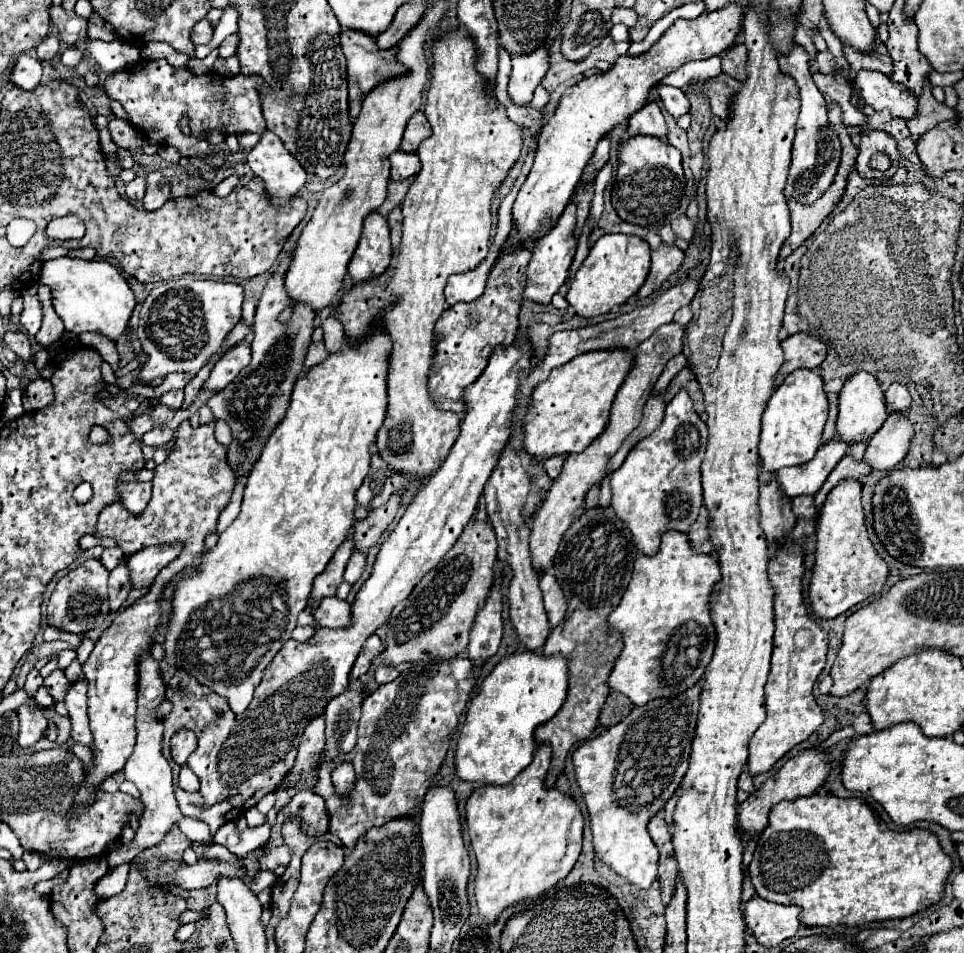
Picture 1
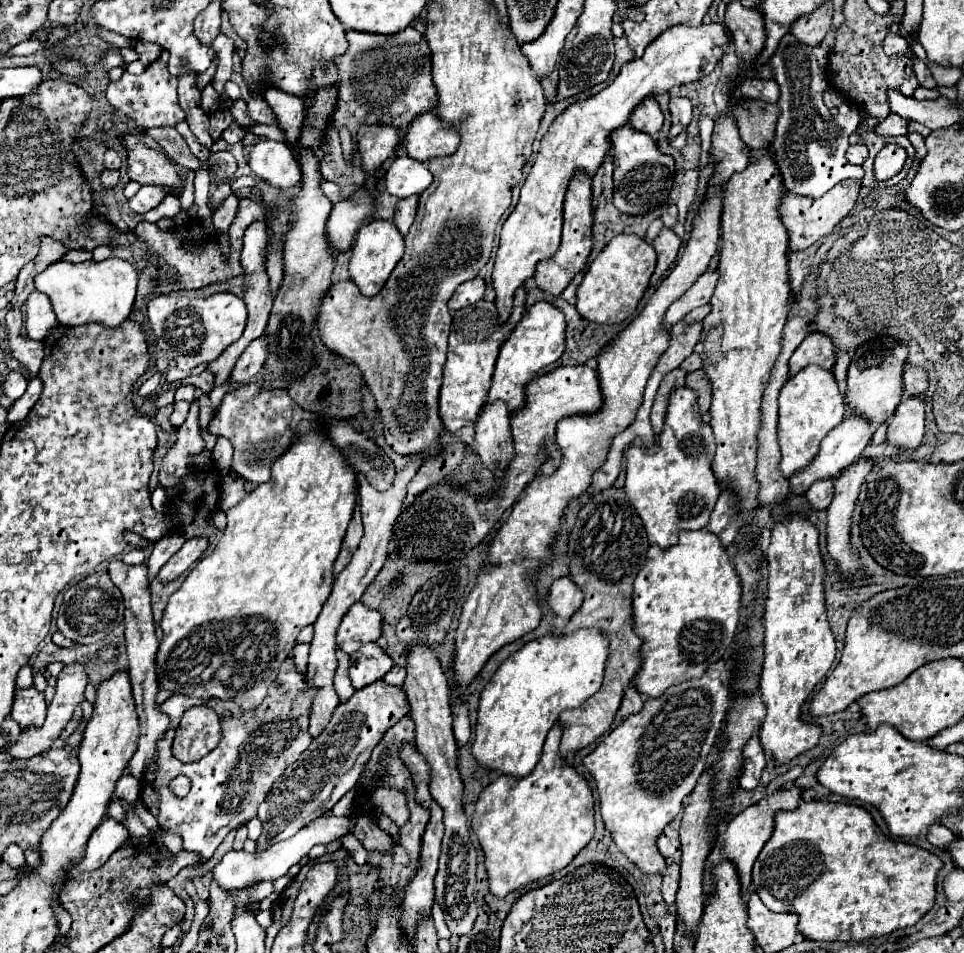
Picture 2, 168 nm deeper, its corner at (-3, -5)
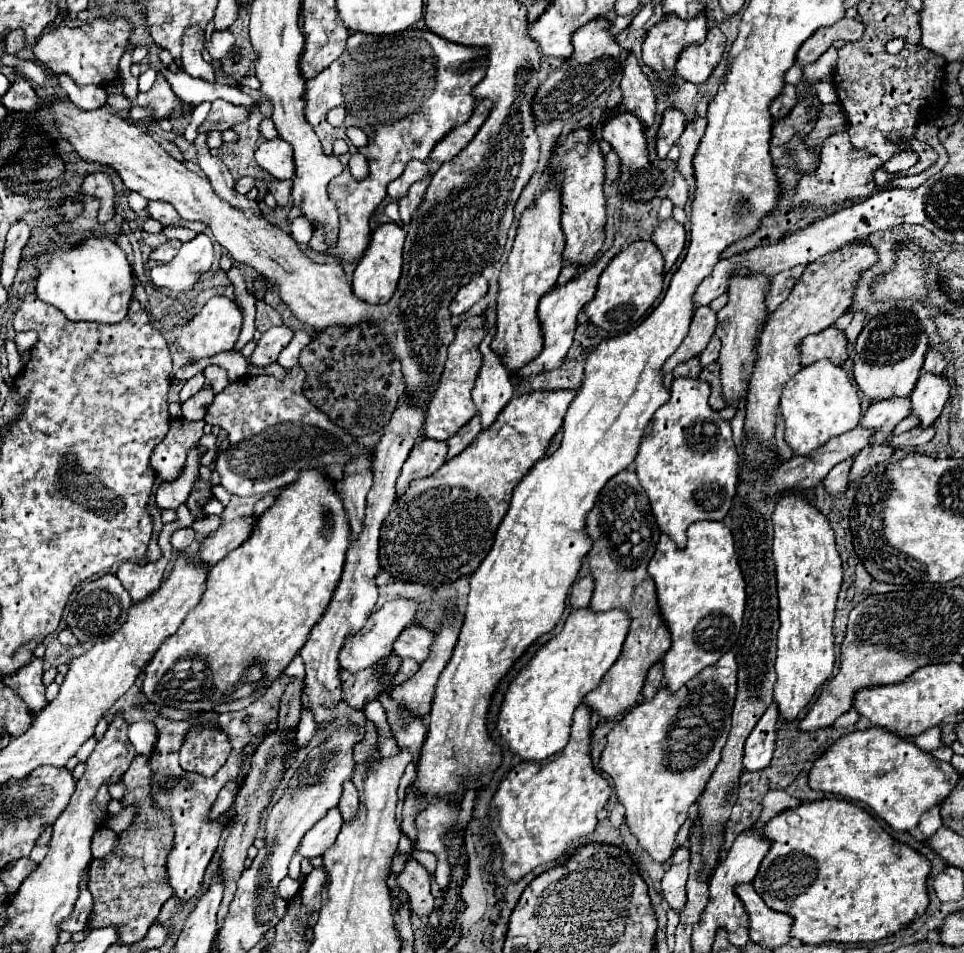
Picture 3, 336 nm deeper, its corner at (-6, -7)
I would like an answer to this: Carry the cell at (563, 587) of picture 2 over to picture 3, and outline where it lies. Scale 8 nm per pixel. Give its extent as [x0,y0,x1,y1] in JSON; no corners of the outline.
[569,575,595,609]

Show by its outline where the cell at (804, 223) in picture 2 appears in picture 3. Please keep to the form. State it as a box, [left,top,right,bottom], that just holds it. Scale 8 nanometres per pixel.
[793,131,881,207]

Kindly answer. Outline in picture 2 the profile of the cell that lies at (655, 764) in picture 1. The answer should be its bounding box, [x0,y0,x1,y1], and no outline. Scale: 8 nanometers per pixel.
[582,661,730,875]

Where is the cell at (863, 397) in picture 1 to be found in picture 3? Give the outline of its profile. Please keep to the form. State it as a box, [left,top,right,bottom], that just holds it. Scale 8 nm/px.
[853,307,927,401]

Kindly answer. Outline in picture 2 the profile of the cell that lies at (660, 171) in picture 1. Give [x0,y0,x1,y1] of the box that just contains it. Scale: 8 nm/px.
[612,125,676,215]

